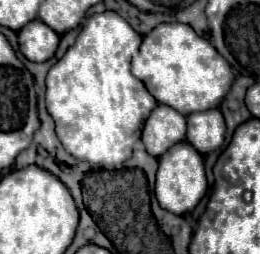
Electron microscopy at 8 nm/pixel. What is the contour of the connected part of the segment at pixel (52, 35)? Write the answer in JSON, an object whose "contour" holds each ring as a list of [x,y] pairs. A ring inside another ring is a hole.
{"contour":[[[32,20],[18,32],[20,52],[32,62],[46,62],[54,56],[60,36],[42,20]]]}

